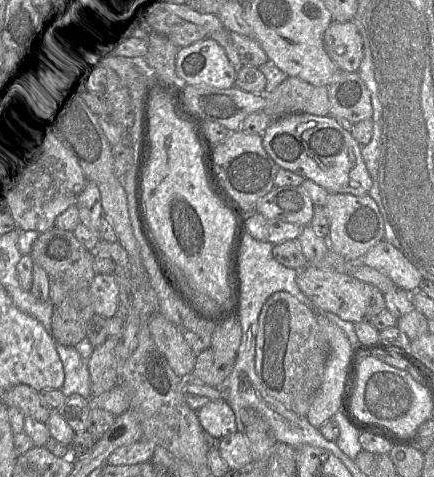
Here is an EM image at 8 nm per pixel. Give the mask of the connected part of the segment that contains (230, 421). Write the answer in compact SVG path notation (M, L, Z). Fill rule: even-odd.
M225 398L211 401L196 411L202 428L212 440L236 433L235 413Z

